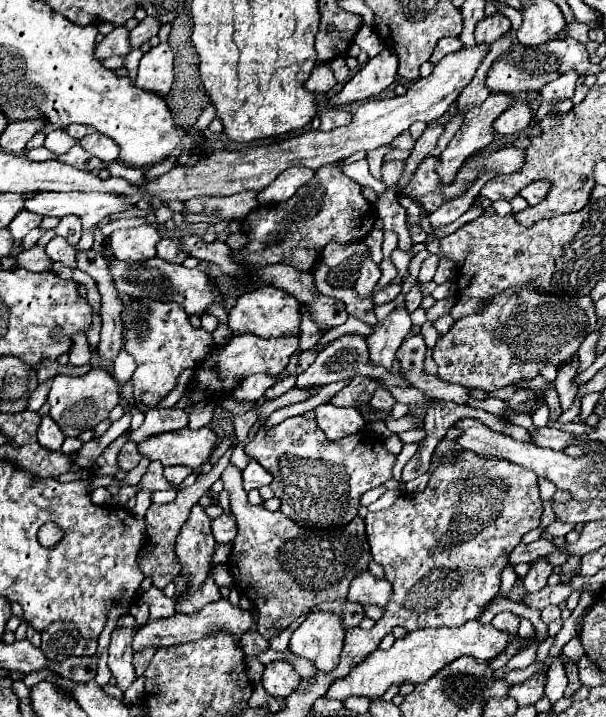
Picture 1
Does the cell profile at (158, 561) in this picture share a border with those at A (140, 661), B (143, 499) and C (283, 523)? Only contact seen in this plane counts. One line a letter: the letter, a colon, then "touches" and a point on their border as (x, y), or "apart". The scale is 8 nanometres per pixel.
A: apart
B: touches (147, 509)
C: touches (223, 470)

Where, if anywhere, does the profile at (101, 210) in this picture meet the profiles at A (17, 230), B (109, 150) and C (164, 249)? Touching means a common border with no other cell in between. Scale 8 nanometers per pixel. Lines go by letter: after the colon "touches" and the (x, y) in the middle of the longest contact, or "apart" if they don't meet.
A: touches (33, 211)
B: apart
C: apart

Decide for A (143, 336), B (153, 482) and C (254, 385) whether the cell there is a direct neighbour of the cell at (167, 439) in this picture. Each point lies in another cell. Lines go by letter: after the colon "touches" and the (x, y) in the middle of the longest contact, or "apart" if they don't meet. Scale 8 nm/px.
A: apart
B: touches (159, 462)
C: apart

